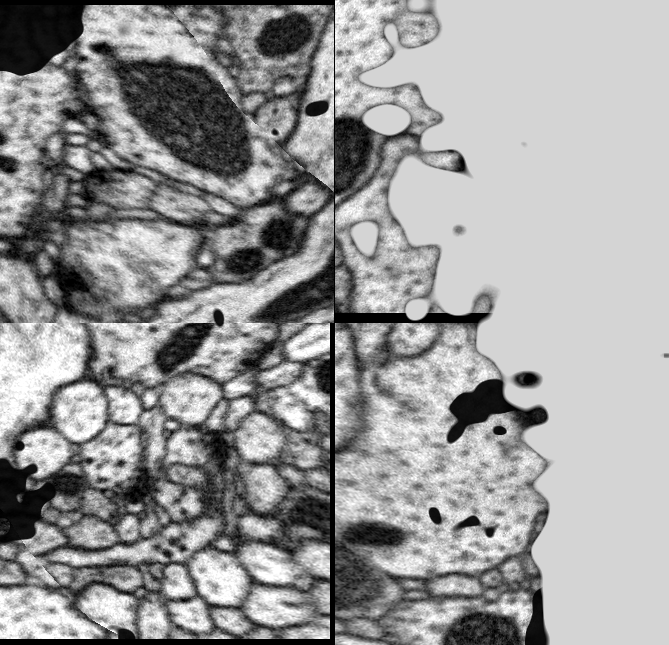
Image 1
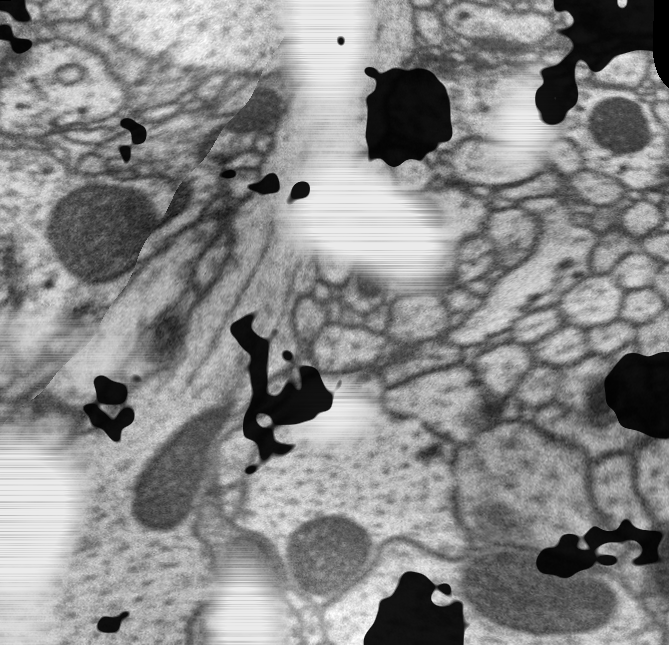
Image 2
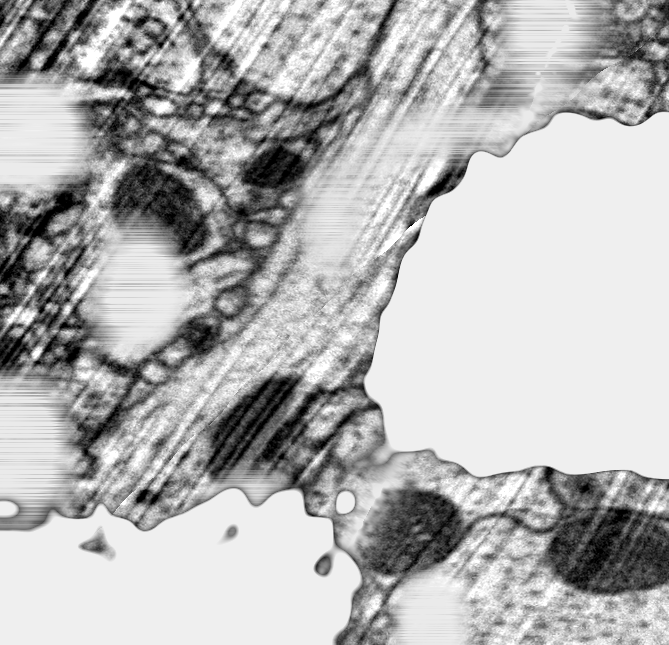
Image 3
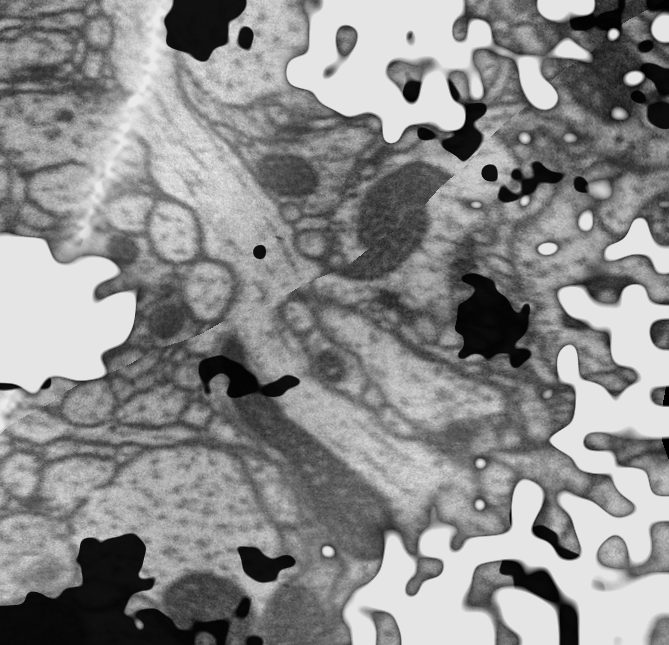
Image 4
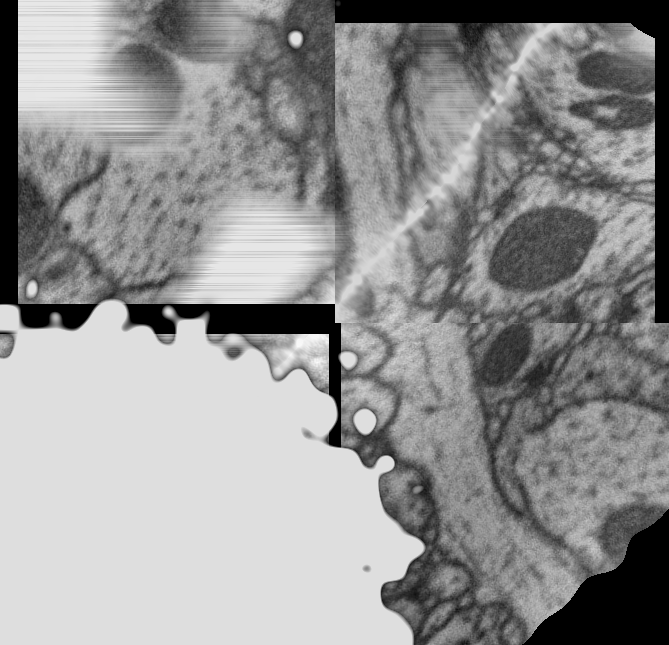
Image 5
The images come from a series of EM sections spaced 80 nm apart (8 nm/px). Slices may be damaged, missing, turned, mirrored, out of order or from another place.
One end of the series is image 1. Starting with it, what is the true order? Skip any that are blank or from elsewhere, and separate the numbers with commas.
1, 5, 4, 2, 3

